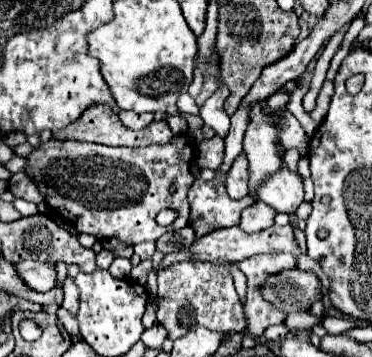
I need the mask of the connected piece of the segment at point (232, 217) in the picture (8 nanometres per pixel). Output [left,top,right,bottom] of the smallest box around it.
[189,177,253,237]

